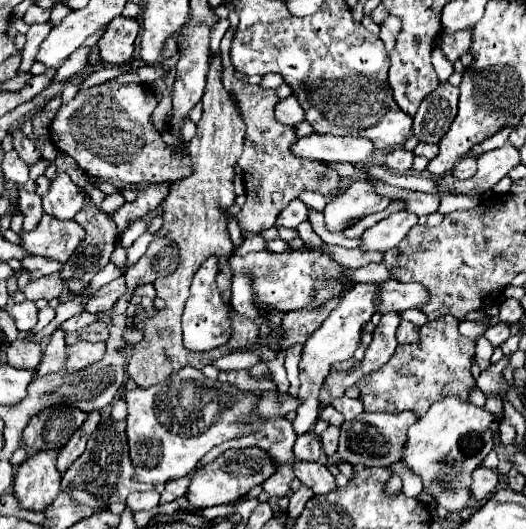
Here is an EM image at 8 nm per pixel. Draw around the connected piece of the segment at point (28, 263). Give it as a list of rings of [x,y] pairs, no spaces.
[[[27,257],[27,259],[23,259],[21,265],[31,271],[31,277],[33,277],[33,279],[63,269],[63,263],[53,261],[53,259],[47,259],[47,257]]]

